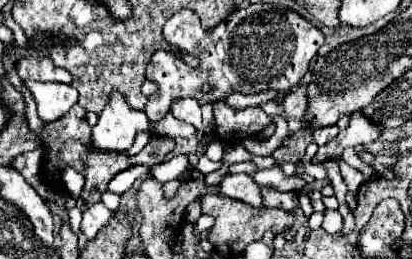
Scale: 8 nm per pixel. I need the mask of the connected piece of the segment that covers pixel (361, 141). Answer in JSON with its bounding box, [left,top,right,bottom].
[314,112,384,162]

